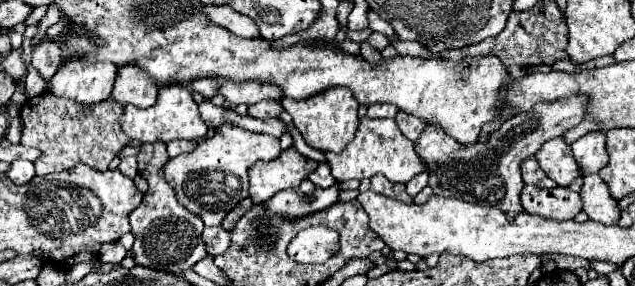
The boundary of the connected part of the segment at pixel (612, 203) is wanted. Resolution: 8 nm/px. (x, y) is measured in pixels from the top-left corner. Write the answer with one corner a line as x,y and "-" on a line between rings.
589,175
583,179
579,197
583,201
583,213
587,213
591,221
597,221
603,225
617,223
619,219
617,201
609,195
609,189
599,175

